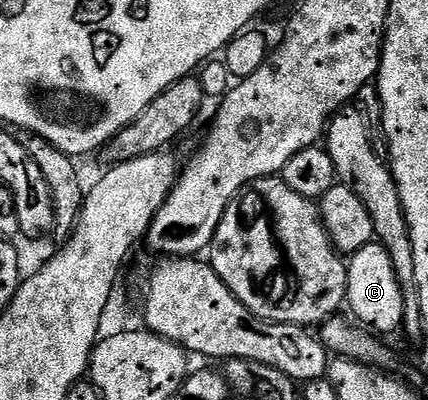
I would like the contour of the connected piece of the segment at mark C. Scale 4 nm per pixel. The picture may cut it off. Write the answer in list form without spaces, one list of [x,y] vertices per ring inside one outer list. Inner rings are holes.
[[[372,242],[361,246],[361,250],[350,253],[347,265],[347,303],[346,307],[351,308],[350,315],[362,327],[376,333],[387,334],[383,332],[400,331],[403,328],[403,311],[405,302],[403,301],[403,287],[399,284],[397,270],[393,266],[393,258],[385,250],[385,246],[378,242]]]

